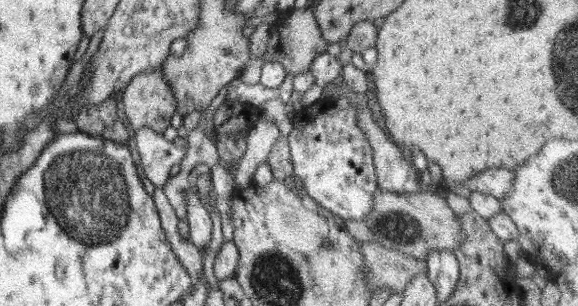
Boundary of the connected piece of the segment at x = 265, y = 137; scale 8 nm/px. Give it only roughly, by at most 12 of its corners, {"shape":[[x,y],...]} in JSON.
{"shape":[[257,121],[235,169],[235,187],[247,188],[279,139],[271,121]]}

